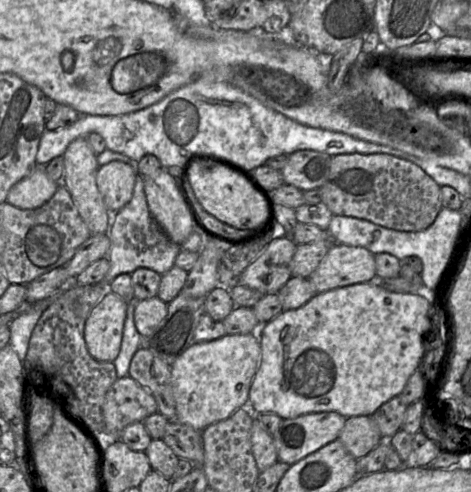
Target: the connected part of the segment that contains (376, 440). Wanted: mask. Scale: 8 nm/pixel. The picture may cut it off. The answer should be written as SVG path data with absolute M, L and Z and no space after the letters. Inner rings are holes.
M367 415L348 417L338 438L357 460L367 455L383 440L373 417Z

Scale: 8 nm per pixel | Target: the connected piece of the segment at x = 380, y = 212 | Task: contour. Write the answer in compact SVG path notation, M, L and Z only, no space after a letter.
M387 154L331 156L328 179L319 188L333 215L355 217L398 231L428 228L441 210L440 186L415 164Z

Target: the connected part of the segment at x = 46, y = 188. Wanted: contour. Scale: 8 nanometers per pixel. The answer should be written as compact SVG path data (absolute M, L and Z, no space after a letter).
M38 165L10 188L6 202L20 209L36 209L50 200L58 187L59 184L47 175L45 167Z

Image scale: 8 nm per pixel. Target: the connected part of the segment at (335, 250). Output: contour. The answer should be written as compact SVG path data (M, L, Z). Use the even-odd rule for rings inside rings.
M335 243L308 278L317 293L376 280L374 257L364 247Z

